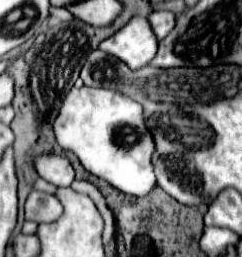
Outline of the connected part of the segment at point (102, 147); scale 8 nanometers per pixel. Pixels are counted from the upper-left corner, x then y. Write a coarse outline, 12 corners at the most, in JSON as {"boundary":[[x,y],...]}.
{"boundary":[[69,89],[53,123],[91,175],[143,197],[157,185],[143,107]]}

